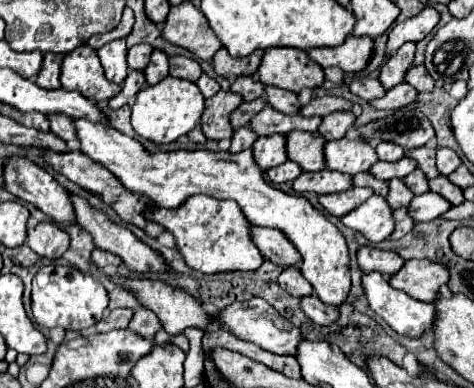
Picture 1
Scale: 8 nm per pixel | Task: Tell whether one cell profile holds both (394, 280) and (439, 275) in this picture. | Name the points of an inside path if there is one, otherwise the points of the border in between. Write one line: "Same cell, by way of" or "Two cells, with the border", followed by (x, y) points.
Same cell, by way of (417, 276)

